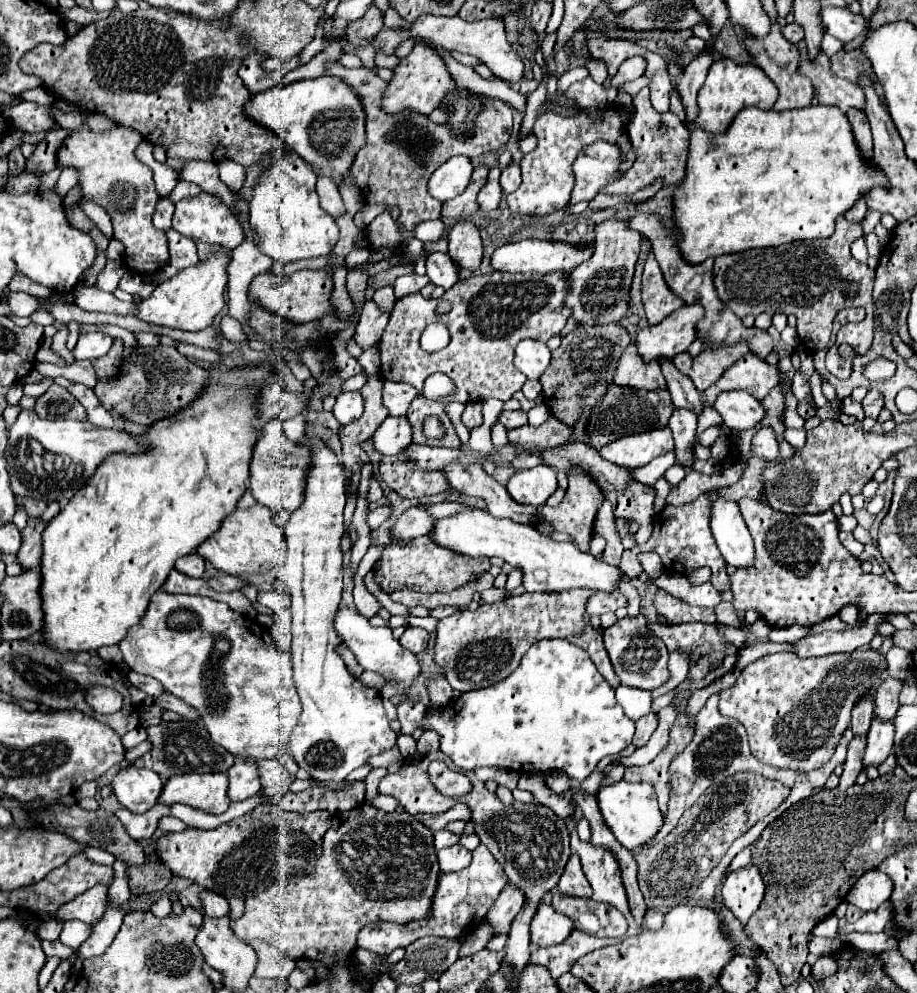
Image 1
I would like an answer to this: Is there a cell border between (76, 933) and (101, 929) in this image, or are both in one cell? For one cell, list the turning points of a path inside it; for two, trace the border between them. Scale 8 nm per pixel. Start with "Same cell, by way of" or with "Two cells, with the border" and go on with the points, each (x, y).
Two cells, with the border (72, 968), (76, 967), (82, 942), (92, 932), (90, 925)

